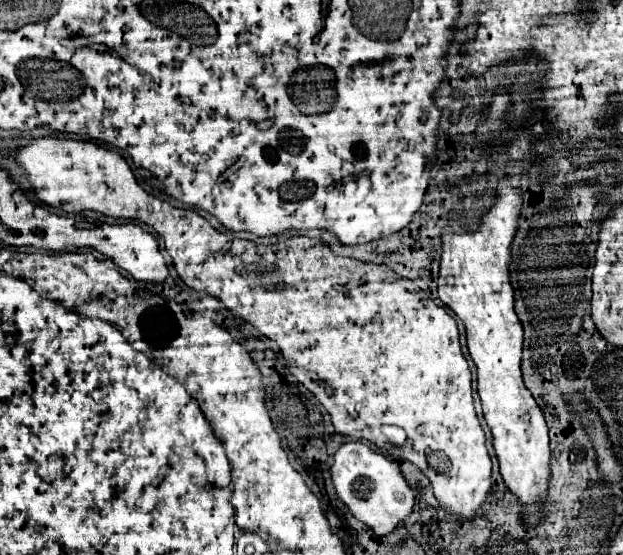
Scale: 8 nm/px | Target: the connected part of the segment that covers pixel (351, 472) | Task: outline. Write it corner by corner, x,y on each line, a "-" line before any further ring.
360,441
344,443
334,455
330,471
338,497
358,521
374,529
378,535
388,535
394,531
394,527
400,525
414,507
414,491
404,481
400,465
392,463
388,457
372,451

